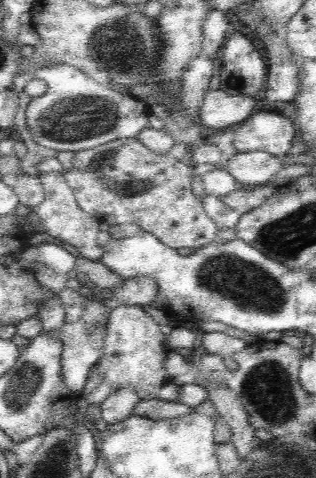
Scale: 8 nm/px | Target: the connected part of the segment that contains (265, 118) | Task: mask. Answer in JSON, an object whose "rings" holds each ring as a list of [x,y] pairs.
{"rings":[[[259,109],[235,127],[233,146],[237,152],[262,150],[276,157],[286,155],[295,136],[289,118]]]}

